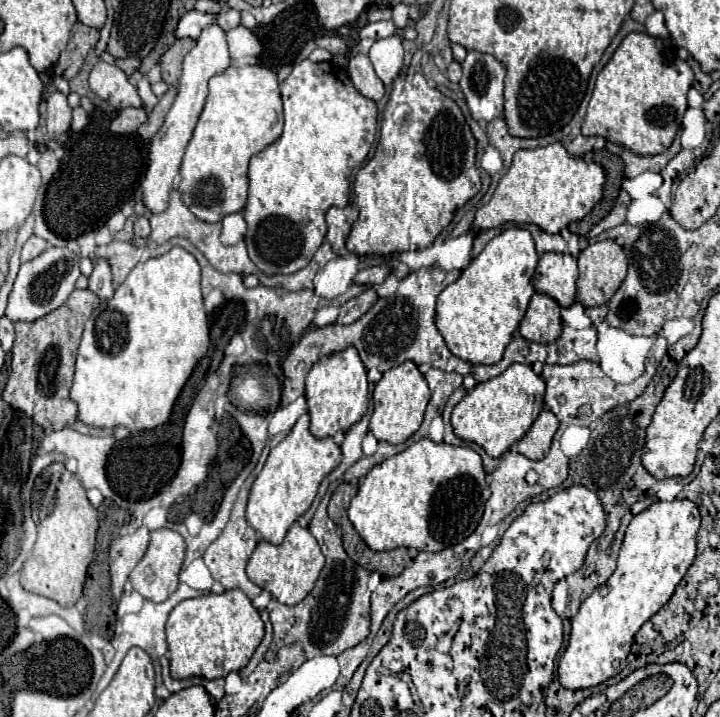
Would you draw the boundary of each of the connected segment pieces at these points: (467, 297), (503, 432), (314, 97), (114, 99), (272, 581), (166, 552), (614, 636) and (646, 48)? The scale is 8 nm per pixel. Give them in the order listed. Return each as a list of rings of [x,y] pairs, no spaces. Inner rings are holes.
[[[508,227],[496,235],[484,251],[470,261],[458,281],[448,285],[436,303],[436,327],[452,355],[474,365],[500,363],[506,345],[518,329],[534,287],[530,283],[538,265],[538,253],[530,231]]]
[[[514,363],[502,375],[490,379],[488,383],[478,383],[474,391],[452,411],[452,429],[454,435],[468,443],[478,443],[490,457],[502,457],[514,443],[518,443],[538,413],[544,409],[544,381],[532,371],[530,365]]]
[[[302,61],[298,65],[294,65],[292,73],[286,77],[284,83],[280,83],[280,93],[282,93],[282,103],[284,103],[284,133],[272,143],[268,145],[264,151],[260,151],[258,155],[254,155],[250,159],[250,167],[248,167],[248,179],[250,179],[250,187],[248,187],[248,201],[246,201],[246,207],[244,207],[244,219],[246,219],[246,225],[248,225],[248,231],[246,231],[246,247],[248,247],[248,255],[252,259],[252,263],[266,275],[292,275],[296,271],[300,271],[302,267],[306,267],[310,263],[310,259],[314,257],[314,253],[318,251],[318,247],[322,245],[324,237],[326,237],[326,221],[324,221],[324,215],[330,207],[346,207],[348,205],[348,197],[350,197],[350,175],[354,171],[354,167],[360,167],[364,163],[374,143],[374,137],[376,137],[376,127],[378,127],[378,111],[376,111],[376,103],[362,97],[354,85],[350,83],[346,71],[342,67],[334,67],[332,63],[312,63],[312,61]]]
[[[98,61],[90,71],[90,89],[106,103],[116,109],[126,107],[142,107],[142,101],[136,93],[136,87],[128,81],[122,69],[116,65],[108,65]]]
[[[294,523],[288,529],[282,545],[270,545],[264,541],[258,543],[258,547],[254,549],[254,553],[248,561],[246,575],[260,589],[268,591],[276,601],[280,601],[284,605],[296,605],[312,591],[322,567],[324,567],[324,555],[320,551],[316,539],[312,537],[312,533],[308,529]]]
[[[158,529],[150,533],[150,545],[148,551],[144,553],[144,557],[140,559],[140,563],[134,567],[134,571],[130,573],[130,583],[132,587],[150,601],[164,601],[168,595],[172,595],[172,591],[176,591],[178,587],[178,573],[184,561],[184,537],[172,529]]]
[[[674,499],[670,503],[656,501],[630,521],[618,553],[616,571],[582,601],[580,611],[572,619],[570,643],[558,663],[558,677],[564,689],[578,691],[596,687],[626,667],[634,635],[670,601],[674,589],[692,565],[698,527],[698,507],[688,499]]]
[[[630,33],[596,79],[582,133],[604,137],[620,147],[632,149],[636,155],[664,153],[682,125],[688,109],[686,93],[692,79],[694,73],[690,65],[674,51],[658,49],[656,39],[646,33]]]

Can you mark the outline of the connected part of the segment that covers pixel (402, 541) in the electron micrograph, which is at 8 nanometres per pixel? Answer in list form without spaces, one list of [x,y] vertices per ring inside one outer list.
[[[420,439],[406,451],[372,467],[372,471],[362,481],[356,497],[350,501],[348,517],[354,529],[360,533],[360,537],[372,551],[390,551],[396,547],[408,547],[416,551],[436,553],[442,551],[444,547],[450,547],[454,541],[462,543],[476,531],[488,497],[490,489],[486,485],[482,459],[474,449]]]

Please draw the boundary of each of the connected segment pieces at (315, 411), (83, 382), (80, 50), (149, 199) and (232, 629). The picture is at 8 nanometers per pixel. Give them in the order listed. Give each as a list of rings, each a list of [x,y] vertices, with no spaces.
[[[354,347],[320,359],[306,375],[306,401],[310,415],[310,433],[316,439],[332,437],[338,431],[348,431],[368,411],[368,381],[366,369]]]
[[[174,247],[162,257],[138,263],[116,289],[114,297],[100,301],[100,307],[92,311],[84,325],[76,355],[70,399],[78,405],[78,421],[100,429],[126,427],[130,431],[146,431],[164,425],[192,369],[210,347],[208,321],[200,293],[200,265],[194,255],[182,247]]]
[[[76,21],[70,29],[70,41],[66,45],[66,49],[62,51],[58,63],[54,65],[54,73],[58,77],[64,77],[64,79],[72,79],[78,75],[86,55],[94,49],[94,45],[98,43],[100,39],[100,33],[98,29],[94,27],[86,27],[82,25],[80,21]]]
[[[210,23],[202,35],[196,41],[196,47],[184,57],[184,71],[180,77],[178,85],[178,95],[164,119],[164,125],[160,131],[152,137],[150,141],[150,161],[148,161],[148,171],[142,181],[142,203],[150,213],[162,213],[168,207],[170,191],[174,187],[176,175],[182,165],[182,157],[186,151],[186,145],[192,139],[194,127],[198,123],[200,111],[204,107],[206,95],[208,95],[208,81],[214,75],[224,73],[230,67],[230,55],[228,55],[228,43],[226,43],[226,31],[218,23]]]
[[[230,589],[222,595],[208,593],[178,603],[168,617],[166,637],[170,649],[168,659],[172,679],[220,679],[248,665],[264,637],[264,623],[246,593],[240,589]]]

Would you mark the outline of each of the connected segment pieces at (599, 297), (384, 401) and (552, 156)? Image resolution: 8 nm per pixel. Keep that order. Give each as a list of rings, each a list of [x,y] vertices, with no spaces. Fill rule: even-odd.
[[[608,239],[608,241],[598,241],[598,243],[592,243],[588,245],[580,255],[578,255],[578,271],[580,271],[580,277],[578,277],[578,291],[576,291],[576,299],[588,309],[588,307],[598,307],[598,305],[606,305],[612,295],[618,291],[620,283],[624,281],[626,277],[626,267],[628,267],[628,261],[626,261],[626,255],[624,255],[624,249]]]
[[[404,361],[402,365],[386,371],[382,379],[374,387],[374,413],[370,419],[370,431],[378,441],[386,443],[404,443],[410,435],[414,435],[422,423],[422,415],[430,401],[430,389],[412,361]]]
[[[560,143],[540,149],[520,149],[508,173],[500,179],[492,199],[476,211],[472,231],[482,233],[506,223],[532,223],[546,233],[560,233],[574,221],[586,217],[600,201],[604,187],[604,171],[596,163],[570,157]]]

